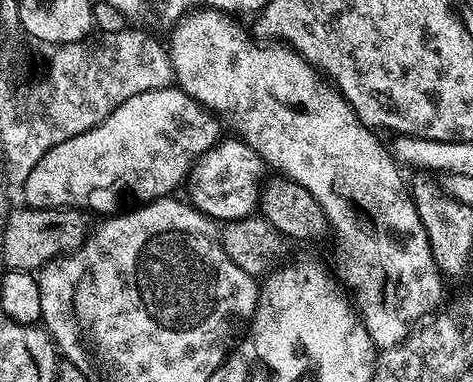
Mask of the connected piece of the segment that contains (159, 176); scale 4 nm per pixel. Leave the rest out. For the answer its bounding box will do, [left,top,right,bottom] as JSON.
[22,86,221,214]

